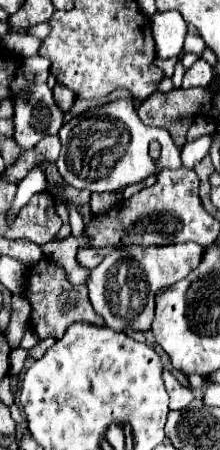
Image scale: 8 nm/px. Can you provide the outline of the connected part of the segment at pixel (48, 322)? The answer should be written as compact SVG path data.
M42 259L40 263L36 263L30 269L30 277L26 283L26 297L32 305L30 321L32 321L32 327L40 339L46 339L46 337L60 339L64 335L64 331L76 321L86 321L92 325L104 325L102 317L96 315L96 311L92 309L92 305L88 301L86 285L70 283L66 279L64 269L52 261L48 261L48 259Z

